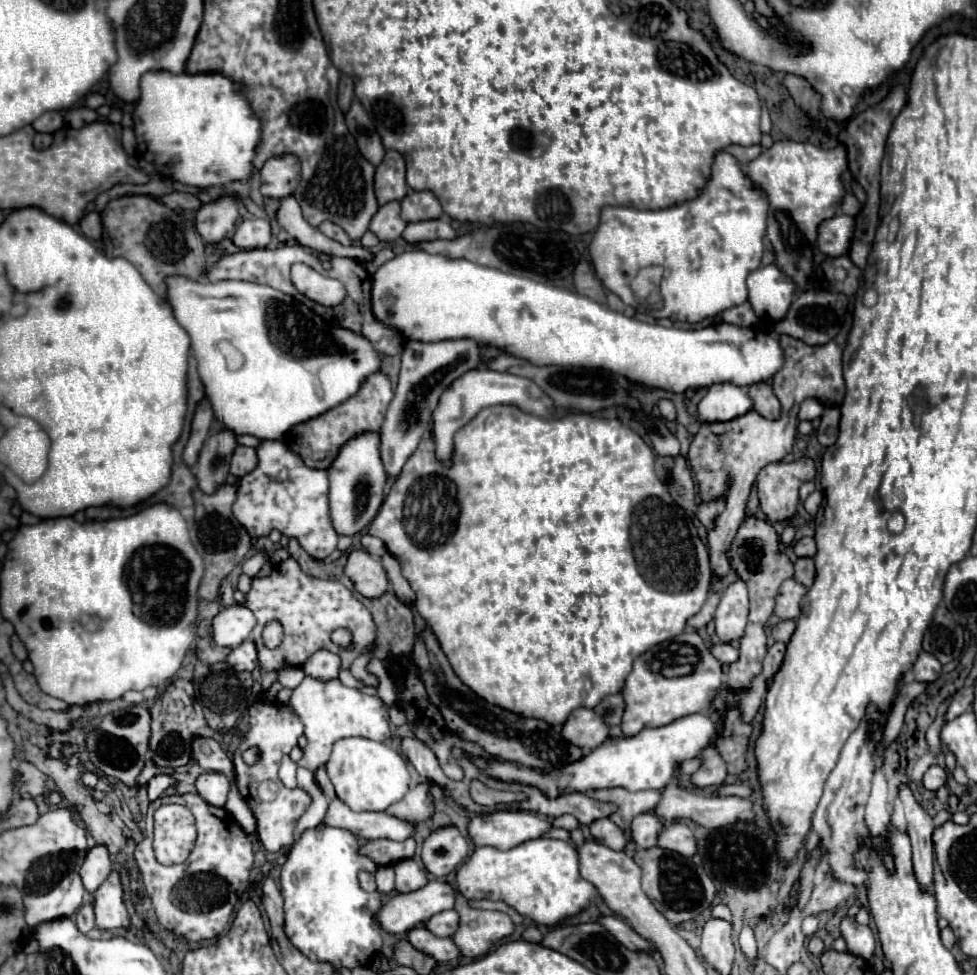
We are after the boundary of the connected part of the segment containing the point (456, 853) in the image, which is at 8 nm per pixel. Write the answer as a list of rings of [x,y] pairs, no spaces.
[[[443,825],[435,829],[421,849],[421,861],[435,877],[445,877],[455,871],[469,853],[469,843],[455,825]]]

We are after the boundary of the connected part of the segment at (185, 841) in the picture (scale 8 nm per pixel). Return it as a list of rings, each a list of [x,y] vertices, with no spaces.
[[[163,805],[155,811],[155,857],[163,865],[183,863],[197,839],[195,821],[183,805]]]

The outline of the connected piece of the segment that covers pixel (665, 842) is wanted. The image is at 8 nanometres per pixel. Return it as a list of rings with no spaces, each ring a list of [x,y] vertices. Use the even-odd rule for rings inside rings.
[[[683,823],[665,825],[663,831],[659,833],[657,845],[663,847],[663,849],[669,849],[669,851],[675,851],[675,853],[679,853],[683,857],[691,857],[695,853],[693,831]]]

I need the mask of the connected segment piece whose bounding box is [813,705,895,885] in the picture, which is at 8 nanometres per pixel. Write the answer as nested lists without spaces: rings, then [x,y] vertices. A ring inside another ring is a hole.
[[[869,705],[867,709],[867,717],[865,721],[859,725],[857,731],[853,731],[841,751],[839,763],[833,769],[833,773],[829,775],[827,783],[825,783],[825,791],[823,797],[819,801],[819,807],[815,811],[813,817],[813,829],[817,831],[821,843],[827,847],[827,851],[831,853],[831,871],[835,873],[835,877],[839,881],[845,883],[853,883],[853,885],[867,885],[867,871],[859,869],[855,863],[855,853],[861,849],[869,849],[875,851],[877,857],[883,861],[883,865],[887,867],[887,871],[895,871],[895,857],[891,855],[887,845],[877,845],[873,843],[869,829],[863,821],[863,813],[865,813],[865,803],[869,797],[869,789],[871,789],[871,779],[873,779],[873,749],[875,745],[881,741],[881,731],[885,725],[889,713],[881,713],[875,705]],[[873,719],[879,723],[879,729],[873,733],[867,733],[867,721]]]

